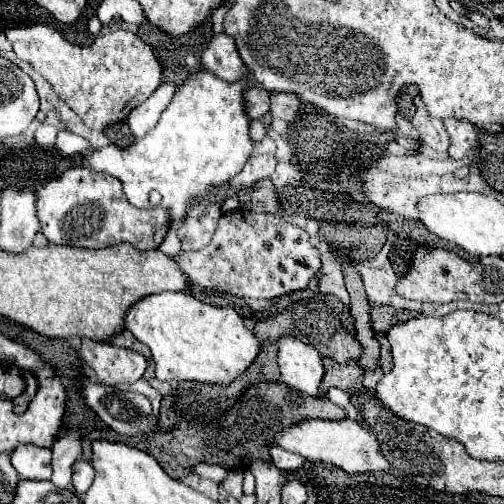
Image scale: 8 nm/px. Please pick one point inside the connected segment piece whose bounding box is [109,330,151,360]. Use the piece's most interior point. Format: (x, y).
(125, 339)

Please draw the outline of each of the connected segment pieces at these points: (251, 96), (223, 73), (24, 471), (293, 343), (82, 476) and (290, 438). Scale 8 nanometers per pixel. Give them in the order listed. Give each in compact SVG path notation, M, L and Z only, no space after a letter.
M251 86L245 94L245 106L247 114L251 118L261 118L271 110L271 92L265 90L263 86Z
M225 32L215 34L209 40L201 56L201 64L223 80L239 80L245 74L245 64L235 48L235 40L231 40Z
M19 446L11 454L13 468L19 472L21 478L27 480L51 480L51 448L39 446Z
M283 336L277 340L279 370L281 382L307 392L309 396L319 396L323 380L323 362L317 348L301 342L293 336Z
M77 460L73 464L73 488L79 496L83 496L87 492L87 488L91 486L95 476L95 470L91 468L91 464L87 460Z
M345 418L345 420L303 420L279 434L271 440L275 446L301 454L311 462L329 462L345 472L377 472L387 470L389 462L379 450L377 438L369 434L361 424Z

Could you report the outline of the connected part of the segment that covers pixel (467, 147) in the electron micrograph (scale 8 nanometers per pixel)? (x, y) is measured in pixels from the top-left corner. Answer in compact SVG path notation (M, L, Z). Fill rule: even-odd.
M447 118L443 120L443 126L451 138L449 156L453 160L461 160L467 154L475 154L475 148L479 148L479 130L475 130L471 122Z

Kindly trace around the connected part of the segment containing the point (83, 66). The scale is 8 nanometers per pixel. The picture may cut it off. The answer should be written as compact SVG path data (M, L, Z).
M33 24L7 30L7 40L13 44L15 54L29 62L35 72L45 76L57 96L67 102L93 130L105 130L107 126L125 120L127 114L135 106L143 104L163 82L163 64L139 32L133 34L117 30L99 34L89 46L75 46L55 28L47 24Z

